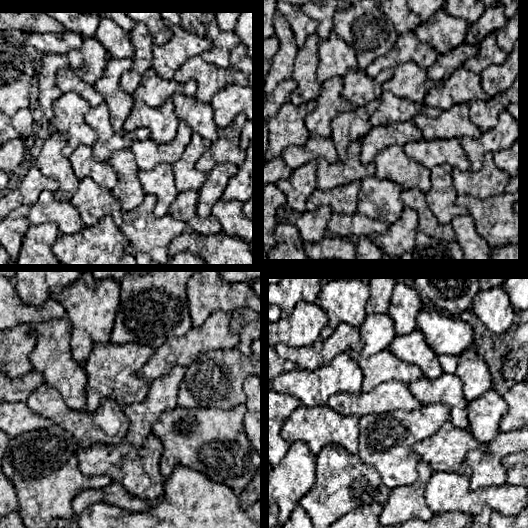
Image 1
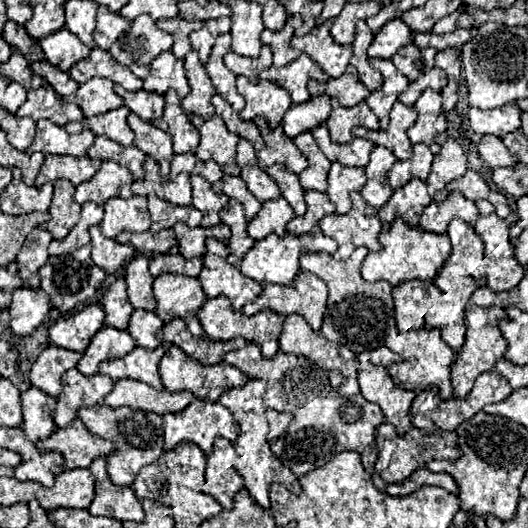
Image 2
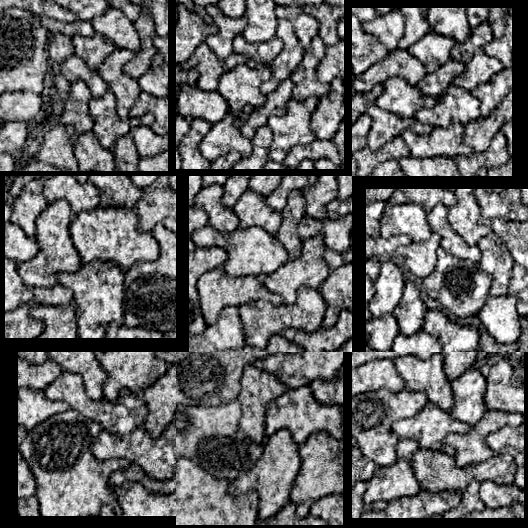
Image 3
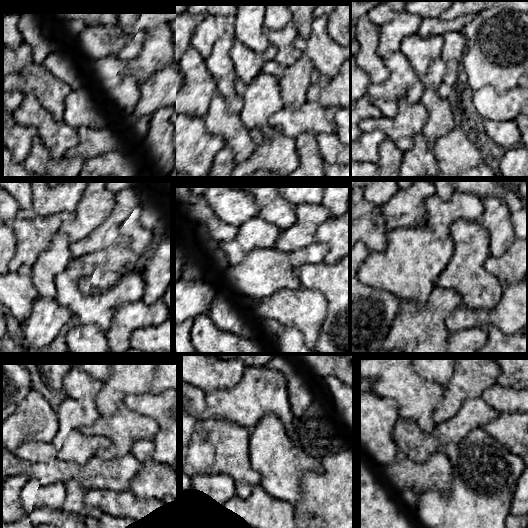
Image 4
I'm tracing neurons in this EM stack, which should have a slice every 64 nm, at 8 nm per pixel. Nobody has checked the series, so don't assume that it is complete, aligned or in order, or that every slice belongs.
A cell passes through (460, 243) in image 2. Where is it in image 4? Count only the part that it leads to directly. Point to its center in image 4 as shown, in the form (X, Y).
(466, 272)

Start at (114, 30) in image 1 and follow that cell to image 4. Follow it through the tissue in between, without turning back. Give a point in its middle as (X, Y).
(405, 24)

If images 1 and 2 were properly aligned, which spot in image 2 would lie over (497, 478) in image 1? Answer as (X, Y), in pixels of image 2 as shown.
(23, 473)

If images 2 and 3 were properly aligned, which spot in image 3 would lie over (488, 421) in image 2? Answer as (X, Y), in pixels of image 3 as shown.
(69, 418)

